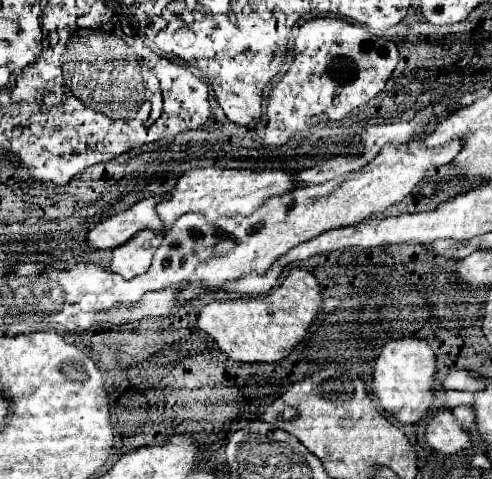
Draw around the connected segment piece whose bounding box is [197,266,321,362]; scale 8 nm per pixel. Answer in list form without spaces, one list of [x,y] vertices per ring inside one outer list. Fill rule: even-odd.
[[[291,268],[281,286],[273,288],[273,294],[213,300],[199,312],[197,326],[207,332],[219,348],[233,360],[243,362],[279,362],[289,350],[305,338],[307,328],[313,324],[321,308],[321,292],[315,276],[305,268]]]

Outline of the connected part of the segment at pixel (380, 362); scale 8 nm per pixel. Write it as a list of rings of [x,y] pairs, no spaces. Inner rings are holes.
[[[397,338],[387,340],[381,348],[381,354],[375,360],[373,374],[373,396],[379,398],[383,410],[395,416],[403,424],[413,424],[433,410],[433,374],[435,374],[435,354],[419,338]]]

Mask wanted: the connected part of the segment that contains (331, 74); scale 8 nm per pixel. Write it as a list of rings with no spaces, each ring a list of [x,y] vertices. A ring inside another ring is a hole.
[[[341,18],[307,20],[297,30],[289,72],[267,96],[267,114],[263,128],[257,130],[257,142],[263,146],[281,146],[317,114],[325,114],[329,120],[341,120],[385,88],[397,62],[397,44],[383,32]]]

